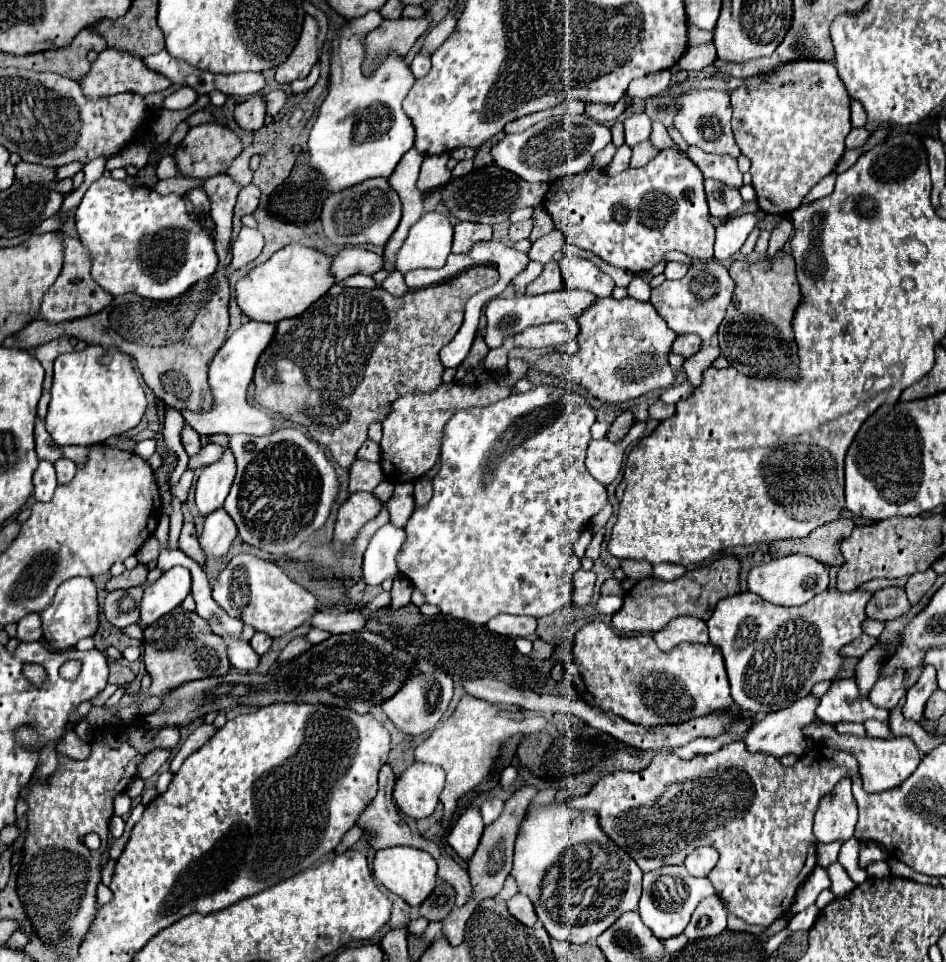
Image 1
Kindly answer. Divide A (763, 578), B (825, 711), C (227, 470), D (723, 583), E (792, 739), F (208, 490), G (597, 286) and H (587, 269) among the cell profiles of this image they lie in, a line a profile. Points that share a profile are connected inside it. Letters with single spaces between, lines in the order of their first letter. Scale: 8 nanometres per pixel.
A
B
C F
D
E
G H

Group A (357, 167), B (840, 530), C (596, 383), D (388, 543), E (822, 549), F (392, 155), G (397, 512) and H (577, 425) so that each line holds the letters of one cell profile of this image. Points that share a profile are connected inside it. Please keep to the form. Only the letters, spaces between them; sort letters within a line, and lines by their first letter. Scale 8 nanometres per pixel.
A F
B E
C
D
G
H

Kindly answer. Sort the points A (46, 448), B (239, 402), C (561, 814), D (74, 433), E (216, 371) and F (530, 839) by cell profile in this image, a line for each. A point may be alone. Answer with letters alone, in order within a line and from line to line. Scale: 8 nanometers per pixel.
A
B E
C F
D

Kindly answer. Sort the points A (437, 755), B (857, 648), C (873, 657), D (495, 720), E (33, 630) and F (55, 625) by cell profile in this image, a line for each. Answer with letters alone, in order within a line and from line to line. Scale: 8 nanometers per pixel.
A D
B
C
E
F

